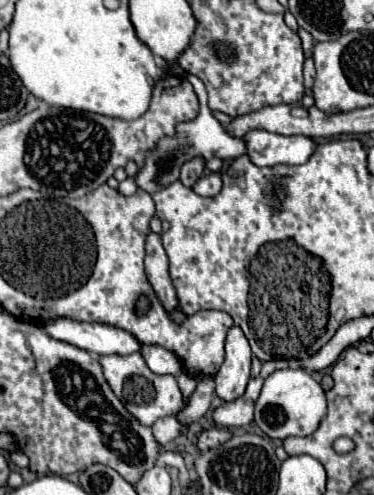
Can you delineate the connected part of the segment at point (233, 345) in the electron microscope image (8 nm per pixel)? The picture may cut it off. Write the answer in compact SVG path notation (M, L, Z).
M234 324L226 334L226 356L216 374L216 394L224 400L236 400L246 390L250 378L250 344L244 332Z

